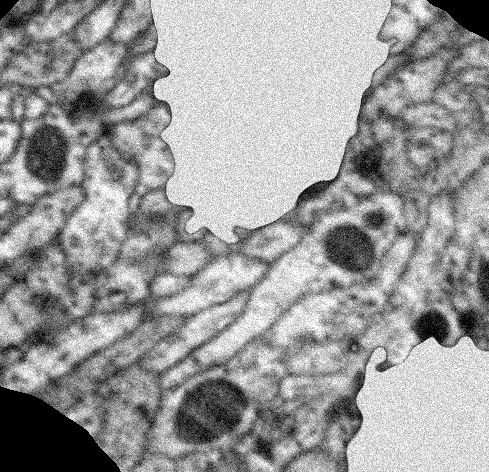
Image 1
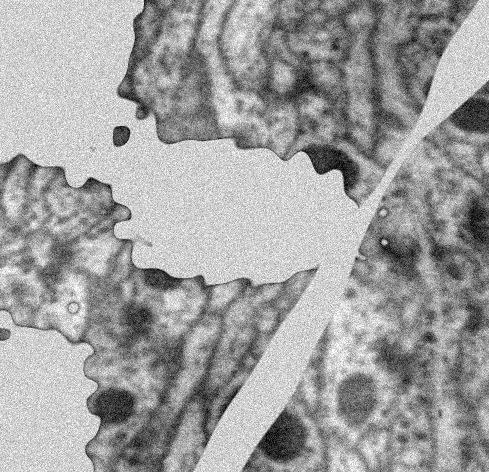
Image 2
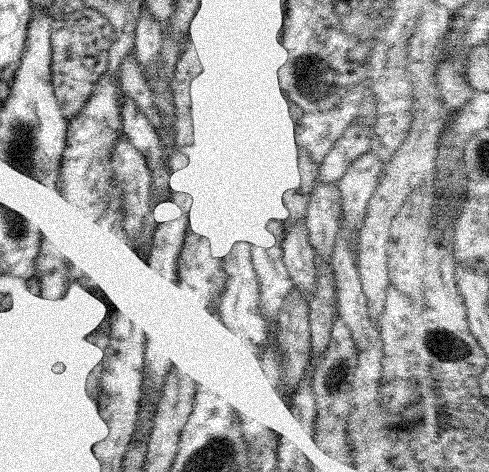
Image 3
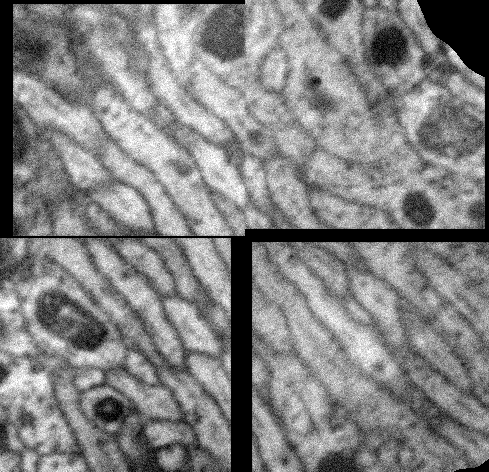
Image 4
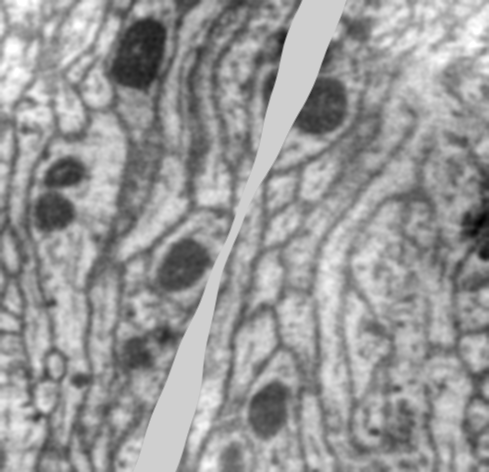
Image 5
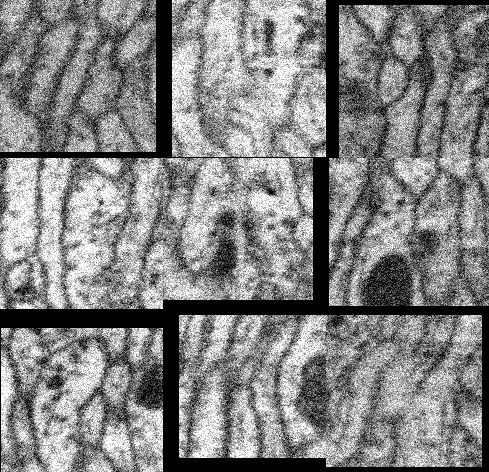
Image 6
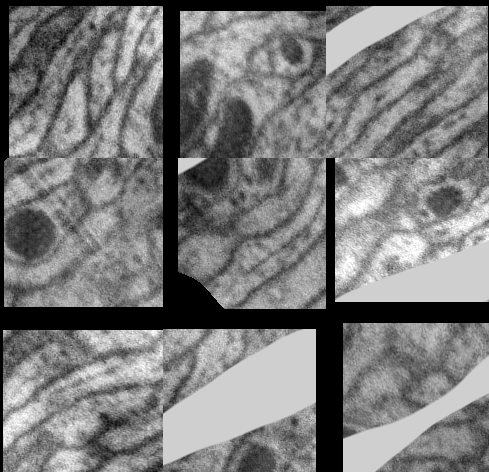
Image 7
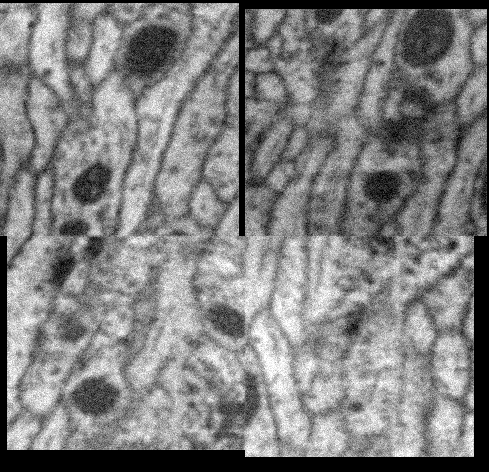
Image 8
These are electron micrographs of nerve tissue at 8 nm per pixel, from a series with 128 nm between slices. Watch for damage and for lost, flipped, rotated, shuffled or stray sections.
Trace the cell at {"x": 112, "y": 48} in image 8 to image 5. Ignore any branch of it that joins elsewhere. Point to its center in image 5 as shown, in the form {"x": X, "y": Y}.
{"x": 96, "y": 90}

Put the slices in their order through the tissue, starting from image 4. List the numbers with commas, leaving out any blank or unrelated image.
4, 7, 3, 6, 5, 8, 2, 1

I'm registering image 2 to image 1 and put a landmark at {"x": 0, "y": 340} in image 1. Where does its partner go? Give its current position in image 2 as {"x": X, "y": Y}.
{"x": 100, "y": 459}

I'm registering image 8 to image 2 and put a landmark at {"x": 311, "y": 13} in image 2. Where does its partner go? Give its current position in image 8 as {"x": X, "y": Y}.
{"x": 101, "y": 241}

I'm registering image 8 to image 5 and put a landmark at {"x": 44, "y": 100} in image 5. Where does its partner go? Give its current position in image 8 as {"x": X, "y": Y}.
{"x": 50, "y": 102}

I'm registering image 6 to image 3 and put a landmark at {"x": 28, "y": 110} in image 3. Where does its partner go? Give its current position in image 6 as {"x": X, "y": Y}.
{"x": 17, "y": 452}

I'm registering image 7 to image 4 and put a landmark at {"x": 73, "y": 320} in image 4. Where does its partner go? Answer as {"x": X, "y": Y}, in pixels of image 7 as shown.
{"x": 188, "y": 87}

